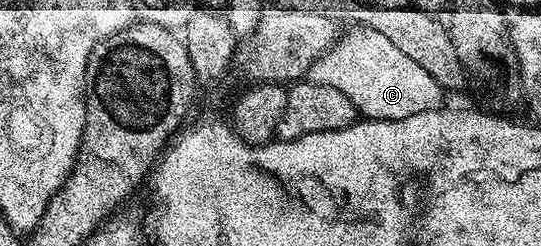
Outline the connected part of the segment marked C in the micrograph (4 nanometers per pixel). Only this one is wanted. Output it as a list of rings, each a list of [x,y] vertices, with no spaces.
[[[352,27],[312,63],[310,80],[325,87],[337,87],[353,103],[356,114],[372,121],[409,119],[421,111],[433,111],[444,104],[445,90],[420,64],[405,55],[381,32]]]

